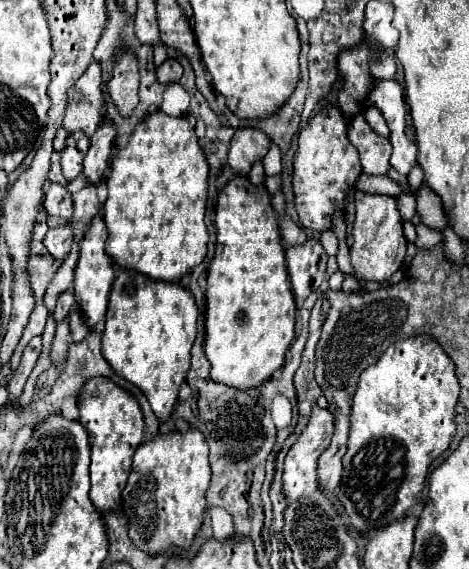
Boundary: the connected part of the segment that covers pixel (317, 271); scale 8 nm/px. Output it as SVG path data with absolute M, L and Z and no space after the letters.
M310 238L304 244L286 248L286 264L288 264L290 284L296 296L298 310L302 308L304 300L312 292L316 292L324 282L326 260L328 260L328 254L324 252L322 244L316 238Z

